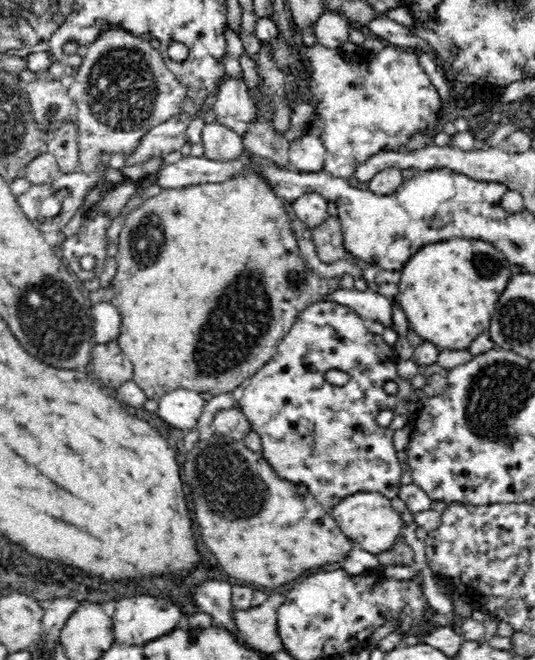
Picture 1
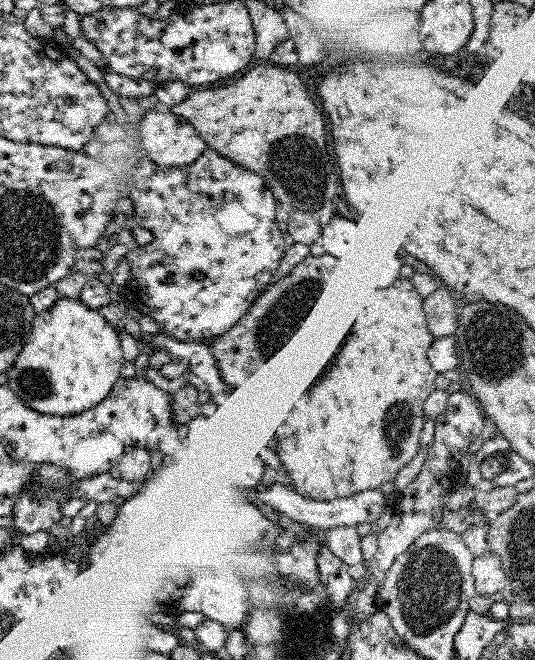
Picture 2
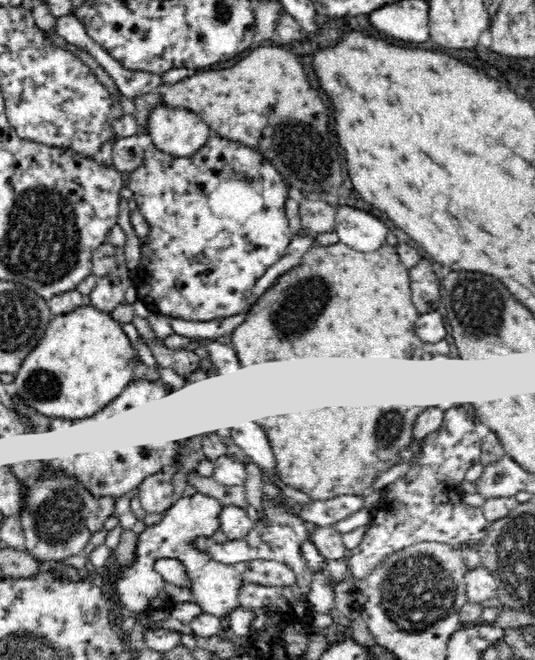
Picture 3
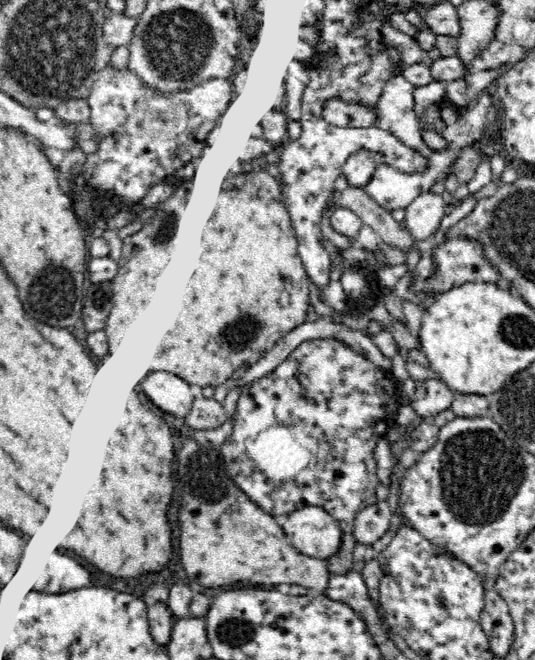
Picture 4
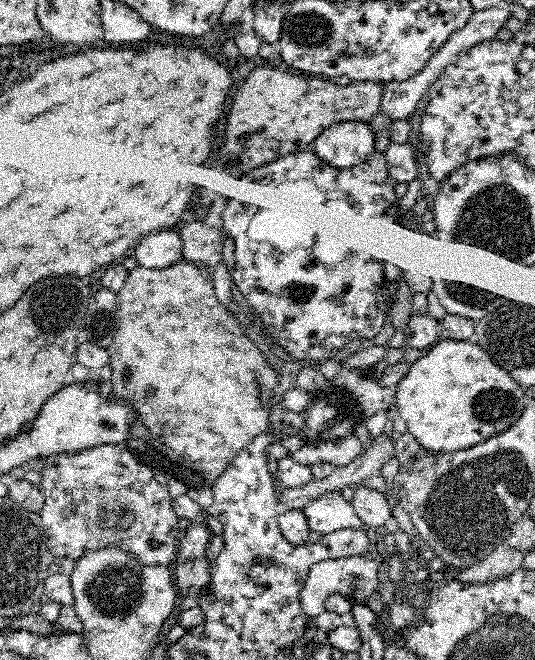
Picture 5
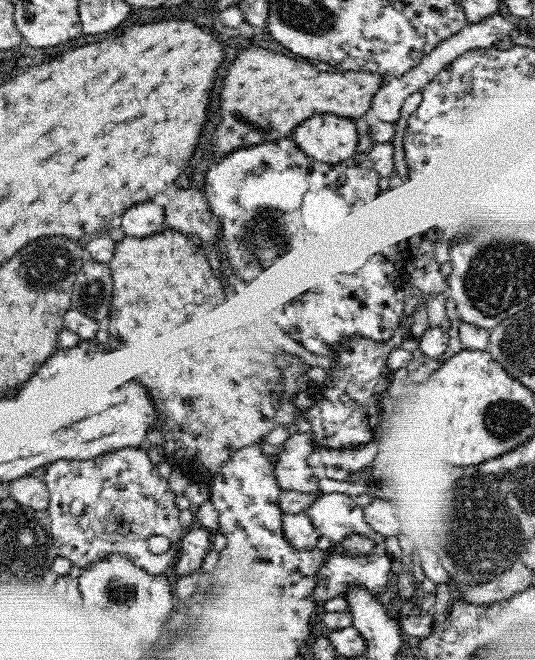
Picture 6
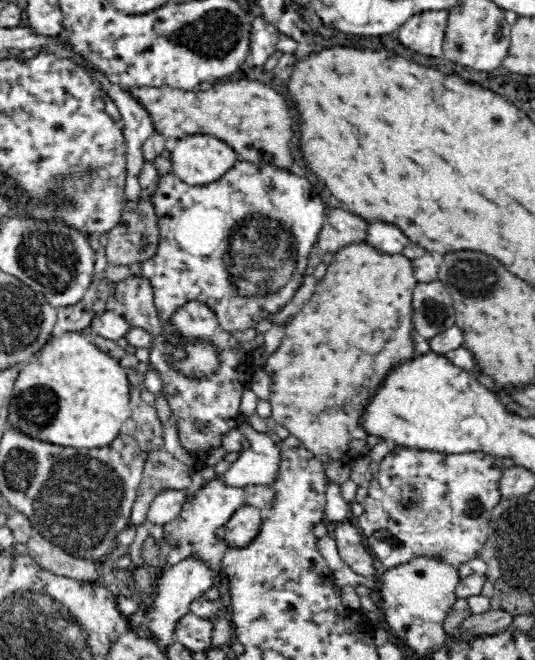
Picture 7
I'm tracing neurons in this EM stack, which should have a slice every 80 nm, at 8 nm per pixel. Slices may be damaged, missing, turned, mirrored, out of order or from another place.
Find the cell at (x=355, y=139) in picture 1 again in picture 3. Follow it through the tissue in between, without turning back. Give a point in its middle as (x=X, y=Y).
(x=214, y=587)

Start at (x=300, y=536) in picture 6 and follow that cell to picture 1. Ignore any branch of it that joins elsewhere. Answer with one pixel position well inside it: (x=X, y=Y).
(x=306, y=152)

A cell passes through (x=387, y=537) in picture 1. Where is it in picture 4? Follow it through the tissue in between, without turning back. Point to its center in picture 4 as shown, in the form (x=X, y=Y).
(x=314, y=533)

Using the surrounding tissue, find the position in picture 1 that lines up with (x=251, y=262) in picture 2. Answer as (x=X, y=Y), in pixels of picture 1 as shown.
(x=280, y=393)

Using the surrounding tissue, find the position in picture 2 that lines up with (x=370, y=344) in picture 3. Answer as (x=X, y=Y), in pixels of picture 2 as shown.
(x=386, y=377)

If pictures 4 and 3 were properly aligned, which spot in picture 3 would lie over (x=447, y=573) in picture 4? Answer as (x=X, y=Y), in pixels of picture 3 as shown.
(x=46, y=131)

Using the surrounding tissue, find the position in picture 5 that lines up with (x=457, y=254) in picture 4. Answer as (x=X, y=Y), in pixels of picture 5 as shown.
(x=414, y=468)

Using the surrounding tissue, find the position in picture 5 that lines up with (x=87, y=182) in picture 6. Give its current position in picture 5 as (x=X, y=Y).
(x=98, y=214)

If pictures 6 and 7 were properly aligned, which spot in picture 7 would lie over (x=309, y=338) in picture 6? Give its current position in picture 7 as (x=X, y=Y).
(x=235, y=320)

